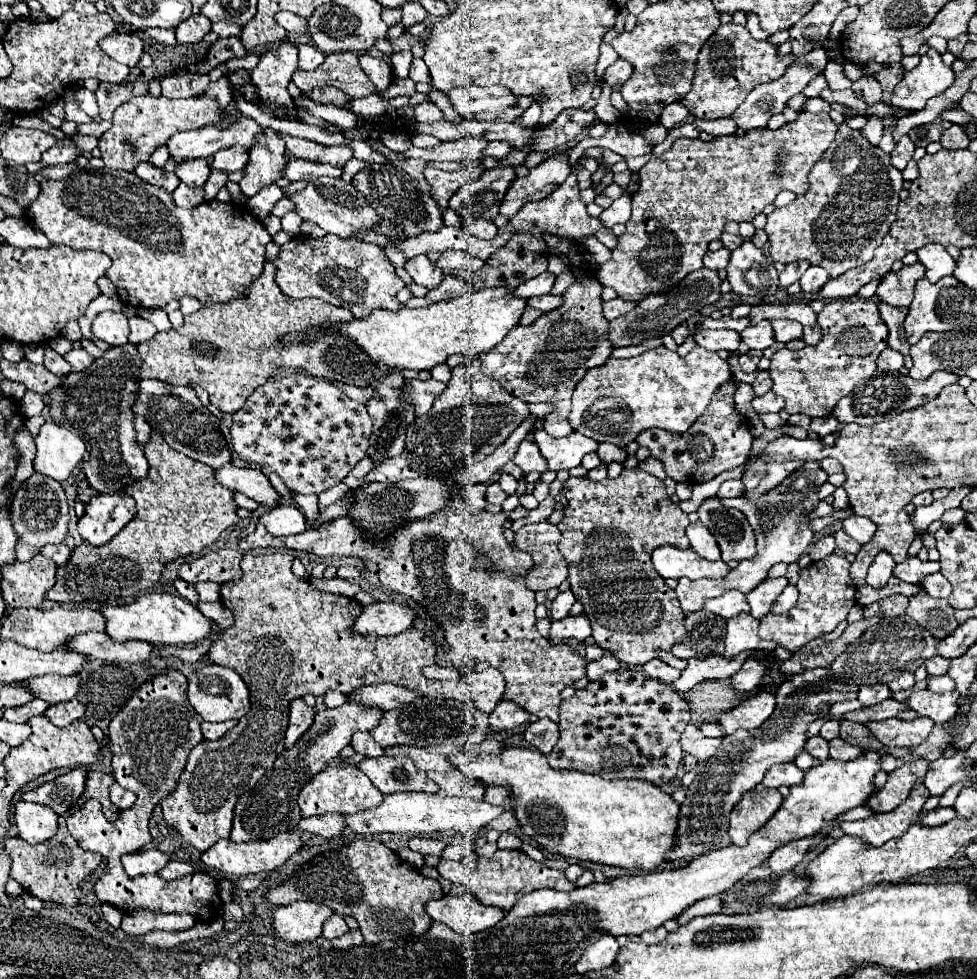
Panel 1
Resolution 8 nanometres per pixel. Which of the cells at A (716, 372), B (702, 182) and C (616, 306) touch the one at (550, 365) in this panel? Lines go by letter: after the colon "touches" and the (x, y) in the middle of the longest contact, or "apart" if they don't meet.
A: touches (573, 392)
B: touches (597, 277)
C: touches (603, 314)

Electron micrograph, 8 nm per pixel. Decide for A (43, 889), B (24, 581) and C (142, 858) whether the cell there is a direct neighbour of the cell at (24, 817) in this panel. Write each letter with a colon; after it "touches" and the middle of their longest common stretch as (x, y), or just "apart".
A: touches (42, 841)
B: apart
C: apart

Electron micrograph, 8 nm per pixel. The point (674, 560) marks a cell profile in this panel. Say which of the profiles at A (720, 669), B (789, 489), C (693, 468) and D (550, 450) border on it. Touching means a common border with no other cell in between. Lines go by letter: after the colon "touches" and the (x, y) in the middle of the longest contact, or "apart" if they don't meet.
A: apart
B: touches (703, 578)
C: apart
D: apart

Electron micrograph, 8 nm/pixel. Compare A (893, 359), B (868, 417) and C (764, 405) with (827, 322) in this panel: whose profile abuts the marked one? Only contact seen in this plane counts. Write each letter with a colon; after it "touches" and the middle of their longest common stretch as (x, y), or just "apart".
A: touches (877, 358)
B: touches (851, 391)
C: touches (779, 397)

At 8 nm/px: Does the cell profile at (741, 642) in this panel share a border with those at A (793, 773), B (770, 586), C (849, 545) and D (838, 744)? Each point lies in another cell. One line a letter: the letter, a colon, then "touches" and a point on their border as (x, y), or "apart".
A: apart
B: touches (754, 615)
C: apart
D: apart

